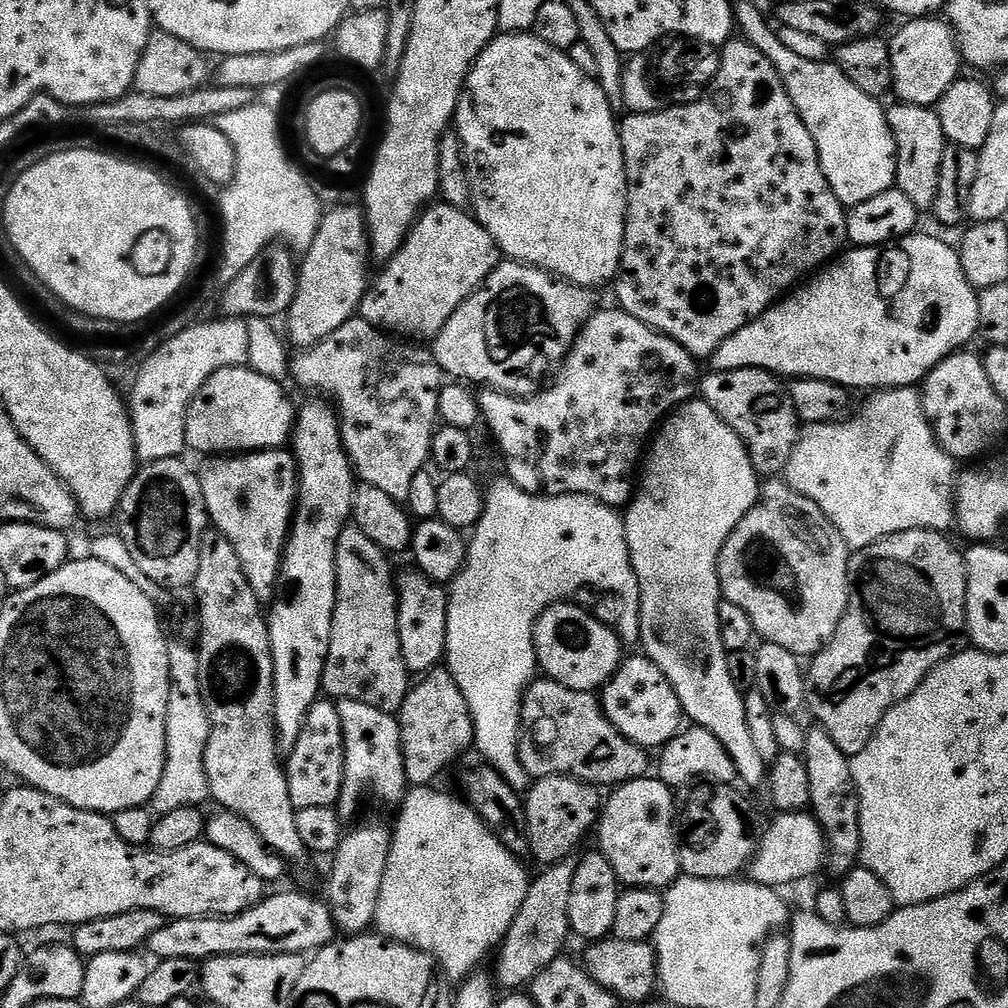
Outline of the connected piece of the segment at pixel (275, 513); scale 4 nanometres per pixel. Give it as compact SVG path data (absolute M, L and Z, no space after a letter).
M267 448L261 452L241 452L239 454L220 454L208 458L204 469L198 475L202 494L206 498L209 521L215 531L230 538L230 546L238 550L242 570L250 582L256 597L262 602L273 599L276 582L280 579L280 563L284 557L284 547L288 545L288 535L292 532L294 517L298 511L298 469L296 457L284 448Z

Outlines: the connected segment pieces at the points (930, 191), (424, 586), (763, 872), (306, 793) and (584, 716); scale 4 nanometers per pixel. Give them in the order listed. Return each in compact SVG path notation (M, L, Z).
M903 102L893 105L893 108L887 109L887 114L896 143L895 187L902 194L906 194L910 202L914 202L917 213L924 214L934 206L934 198L938 198L938 178L946 147L942 122L935 107L914 106Z
M418 570L399 573L396 580L396 605L398 606L398 638L402 658L409 673L427 674L445 659L446 622L448 621L448 594Z
M781 812L772 825L760 837L756 855L750 865L751 883L764 884L767 888L779 889L780 884L796 884L799 880L808 880L826 864L828 842L816 817L803 812Z
M321 698L314 706L310 706L302 734L298 734L298 742L294 742L286 756L290 802L294 802L298 810L310 806L333 807L339 801L344 785L344 764L346 765L346 757L342 718L338 718L338 710L331 699Z
M537 678L526 689L524 705L518 713L518 731L520 733L520 757L522 766L526 766L529 777L575 776L586 784L615 786L625 784L628 780L647 777L649 753L639 744L628 740L606 718L602 700L596 692L579 692L570 690L558 682L547 678Z

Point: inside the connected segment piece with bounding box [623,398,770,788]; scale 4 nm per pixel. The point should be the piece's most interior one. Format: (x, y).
(699, 482)

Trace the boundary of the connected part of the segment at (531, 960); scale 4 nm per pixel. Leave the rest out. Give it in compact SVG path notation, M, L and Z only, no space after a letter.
M575 859L559 860L557 864L547 865L543 869L544 873L529 883L526 902L522 902L522 910L518 910L510 930L500 941L500 947L494 956L494 980L501 989L527 989L532 979L542 974L542 970L546 970L546 966L550 966L550 962L557 960L565 951L564 943L570 940L568 911L575 869Z

